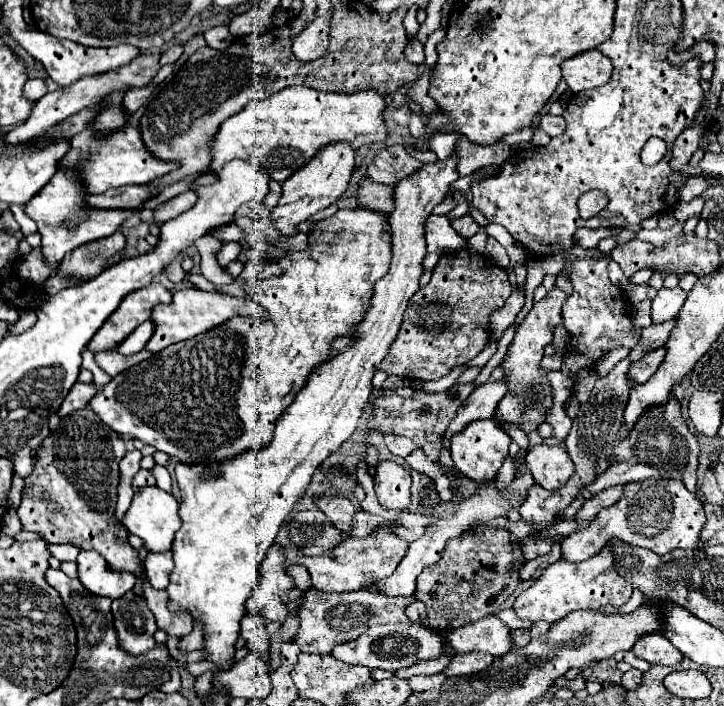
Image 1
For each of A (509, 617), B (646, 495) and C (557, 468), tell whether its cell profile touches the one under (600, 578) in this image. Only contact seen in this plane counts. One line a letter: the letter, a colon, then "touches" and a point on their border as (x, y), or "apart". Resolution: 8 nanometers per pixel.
A: touches (521, 618)
B: touches (587, 557)
C: apart

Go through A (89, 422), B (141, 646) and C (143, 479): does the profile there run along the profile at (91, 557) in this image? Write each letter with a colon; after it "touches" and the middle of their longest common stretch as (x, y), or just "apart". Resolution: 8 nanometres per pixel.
A: touches (108, 562)
B: touches (122, 596)
C: apart

